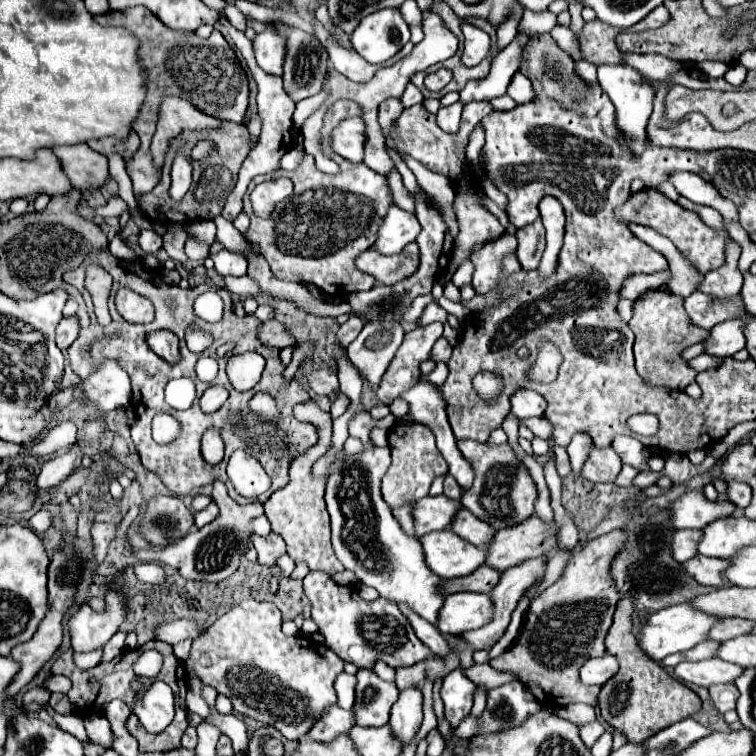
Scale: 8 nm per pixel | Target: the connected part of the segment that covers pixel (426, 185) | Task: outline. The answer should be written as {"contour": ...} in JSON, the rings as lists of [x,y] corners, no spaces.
{"contour":[[[406,155],[406,165],[416,175],[420,187],[428,193],[428,197],[438,205],[438,209],[442,209],[450,235],[452,235],[452,239],[456,239],[456,235],[458,235],[458,221],[456,221],[456,213],[454,213],[454,195],[456,193],[454,193],[450,181],[438,173],[428,171],[420,161],[416,161],[408,155]]]}

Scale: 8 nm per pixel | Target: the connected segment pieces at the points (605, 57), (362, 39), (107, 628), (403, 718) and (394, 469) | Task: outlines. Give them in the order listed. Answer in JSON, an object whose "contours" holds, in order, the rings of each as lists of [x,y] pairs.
{"contours":[[[[598,19],[584,23],[584,27],[578,35],[584,59],[594,65],[602,65],[602,63],[610,63],[610,65],[616,63],[618,65],[616,35],[618,35],[616,27],[606,25]]],[[[380,9],[366,15],[352,33],[352,47],[368,63],[382,63],[410,41],[408,25],[400,9]]],[[[108,591],[106,611],[96,613],[92,609],[80,609],[68,621],[74,653],[86,653],[104,647],[124,621],[124,597]]],[[[402,689],[390,713],[390,727],[394,735],[408,745],[422,725],[422,691]]],[[[396,423],[388,433],[388,445],[392,451],[392,465],[382,479],[382,495],[390,507],[400,507],[406,501],[418,501],[426,497],[432,479],[448,473],[448,465],[436,449],[432,429],[422,423]]]]}

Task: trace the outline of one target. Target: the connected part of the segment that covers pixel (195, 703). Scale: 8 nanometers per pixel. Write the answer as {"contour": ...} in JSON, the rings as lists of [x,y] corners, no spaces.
{"contour":[[[192,683],[190,691],[188,691],[188,695],[186,695],[186,705],[188,705],[188,709],[190,709],[192,713],[198,713],[202,719],[210,715],[210,707],[208,707],[208,703],[202,699],[202,695],[200,695],[200,685],[198,685],[198,683]]]}

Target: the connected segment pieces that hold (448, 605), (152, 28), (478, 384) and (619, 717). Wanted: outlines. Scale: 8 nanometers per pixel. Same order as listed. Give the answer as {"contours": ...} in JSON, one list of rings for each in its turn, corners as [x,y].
{"contours":[[[[486,593],[448,595],[438,617],[440,633],[462,635],[486,625],[494,617],[494,603]]],[[[132,7],[124,11],[108,11],[102,15],[96,15],[96,21],[100,25],[112,25],[112,27],[126,27],[140,39],[140,61],[148,71],[148,95],[140,109],[138,119],[134,121],[134,131],[138,133],[142,145],[138,153],[128,161],[126,171],[134,185],[136,201],[140,201],[142,195],[150,193],[158,181],[160,173],[154,171],[152,155],[150,155],[150,141],[156,131],[158,121],[158,109],[164,97],[182,97],[190,101],[196,109],[200,109],[206,115],[228,119],[234,123],[242,123],[246,107],[248,107],[248,79],[244,69],[240,67],[232,47],[222,37],[220,31],[212,31],[208,39],[200,39],[196,33],[186,31],[174,31],[166,27],[162,21],[158,21],[152,11],[146,7]]],[[[478,373],[476,379],[474,379],[474,389],[486,403],[496,401],[502,387],[504,387],[502,379],[496,379],[494,373]]],[[[630,597],[620,599],[614,623],[606,635],[606,651],[618,659],[620,671],[602,685],[600,711],[604,721],[622,731],[630,743],[644,743],[660,729],[696,713],[702,707],[702,701],[692,689],[670,677],[658,661],[652,661],[642,653],[642,647],[632,633],[632,613],[634,601],[630,601]]]]}

